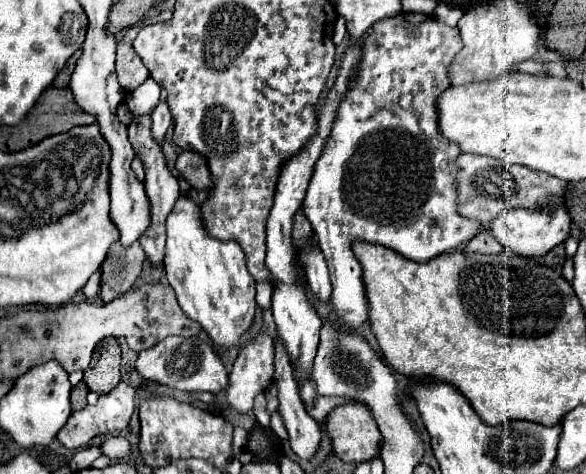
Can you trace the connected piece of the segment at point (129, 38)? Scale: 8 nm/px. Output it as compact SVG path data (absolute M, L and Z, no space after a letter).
M153 17L149 21L141 21L141 23L129 27L125 37L117 43L117 77L119 77L119 85L125 91L137 89L149 77L147 67L143 65L143 61L133 51L133 39L141 31L141 27L145 27L149 23L153 23Z

